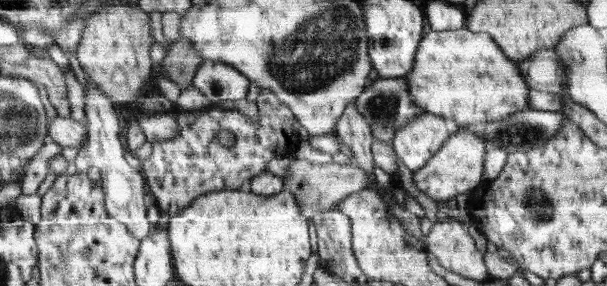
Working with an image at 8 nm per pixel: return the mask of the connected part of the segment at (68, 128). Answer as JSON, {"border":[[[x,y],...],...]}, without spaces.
{"border":[[[55,116],[49,119],[49,139],[59,144],[62,148],[81,146],[87,138],[90,138],[90,129],[83,121],[75,120],[73,117]]]}

